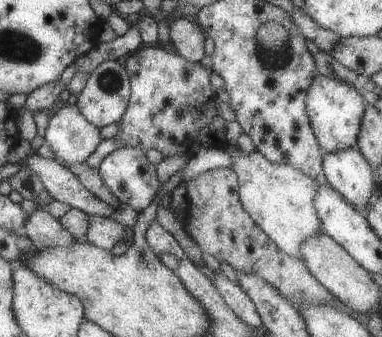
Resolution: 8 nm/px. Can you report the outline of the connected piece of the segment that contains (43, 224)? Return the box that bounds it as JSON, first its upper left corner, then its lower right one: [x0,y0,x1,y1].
[23,209,77,249]

